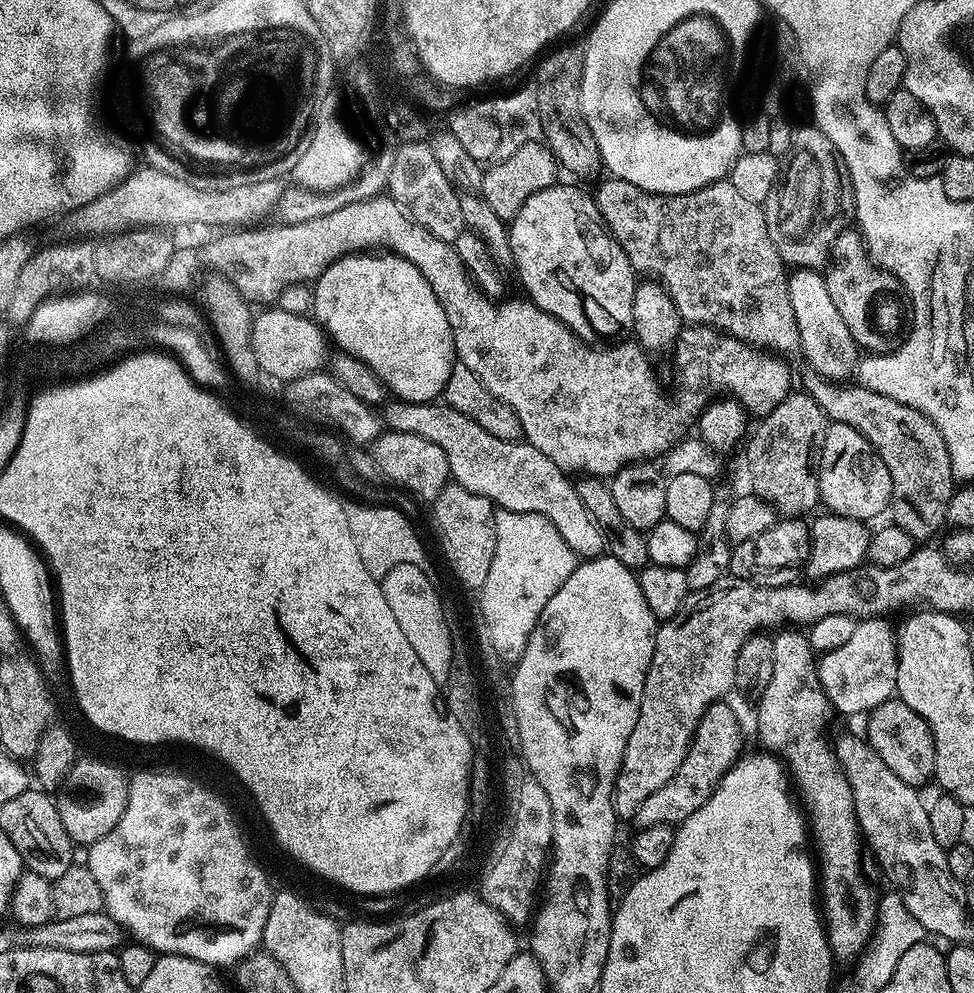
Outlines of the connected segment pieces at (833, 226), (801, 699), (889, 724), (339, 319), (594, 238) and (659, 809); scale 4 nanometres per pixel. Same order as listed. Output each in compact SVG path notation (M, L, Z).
M808 150L808 158L813 160L820 174L820 184L818 184L818 196L814 202L814 210L810 214L810 220L800 232L786 232L782 228L782 196L786 190L786 184L777 180L776 189L770 194L770 198L763 204L764 217L766 218L766 230L770 230L770 242L778 250L778 254L784 259L785 265L796 268L823 269L829 263L832 243L849 227L850 217L854 212L852 193L850 185L842 175L841 169L827 168L825 161L821 159L815 151Z
M788 626L777 631L772 641L774 670L766 690L758 696L760 705L756 708L756 732L765 744L761 745L769 753L780 757L795 785L797 782L804 794L803 803L810 815L814 852L816 848L815 855L818 857L818 890L822 895L822 918L826 923L828 945L837 961L851 961L860 955L872 937L872 931L876 928L878 903L877 897L872 897L867 884L860 878L862 838L856 823L854 798L846 778L836 765L833 753L829 749L827 752L819 733L828 720L830 705L817 687L814 653L807 635Z
M898 698L886 700L871 711L867 720L868 745L878 754L878 758L882 758L882 762L886 762L886 766L890 766L890 771L897 778L902 778L906 786L917 790L923 789L923 784L931 785L935 781L936 747L932 737L932 727L914 710L910 710L906 702Z
M397 254L343 256L315 280L310 312L325 333L334 342L336 339L339 351L366 362L393 397L400 396L396 398L409 404L430 404L443 397L446 382L458 362L456 343L452 341L452 327L446 318L446 310L442 310L430 282L426 282L418 266L411 261Z
M563 182L554 183L546 190L539 191L538 194L534 194L526 201L519 214L510 222L508 237L510 238L510 250L514 254L514 270L520 274L520 280L524 283L525 290L528 291L527 299L535 304L536 307L553 316L558 322L562 322L578 339L583 340L589 346L612 346L608 344L616 344L619 340L624 340L627 336L629 339L633 335L632 323L635 321L634 298L638 274L633 270L630 258L626 258L622 246L618 246L618 242L604 225L604 219L598 210L591 191L583 192L582 189L575 188L572 184L563 184Z
M728 702L711 704L702 714L692 735L690 746L686 750L686 758L682 758L682 766L678 766L674 778L670 778L670 782L666 782L662 790L650 794L650 798L646 798L642 806L638 806L634 817L635 827L649 828L655 824L678 826L686 818L690 818L694 810L702 810L710 794L714 794L718 782L722 782L724 775L740 759L742 755L740 747L743 744L744 736L740 733L740 720L736 717L735 710Z

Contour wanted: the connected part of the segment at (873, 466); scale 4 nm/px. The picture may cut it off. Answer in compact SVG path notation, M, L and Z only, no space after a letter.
M829 423L826 438L818 448L818 475L820 499L829 513L871 522L875 516L889 511L892 502L890 470L886 470L886 462L878 458L874 446L870 446L854 426Z

